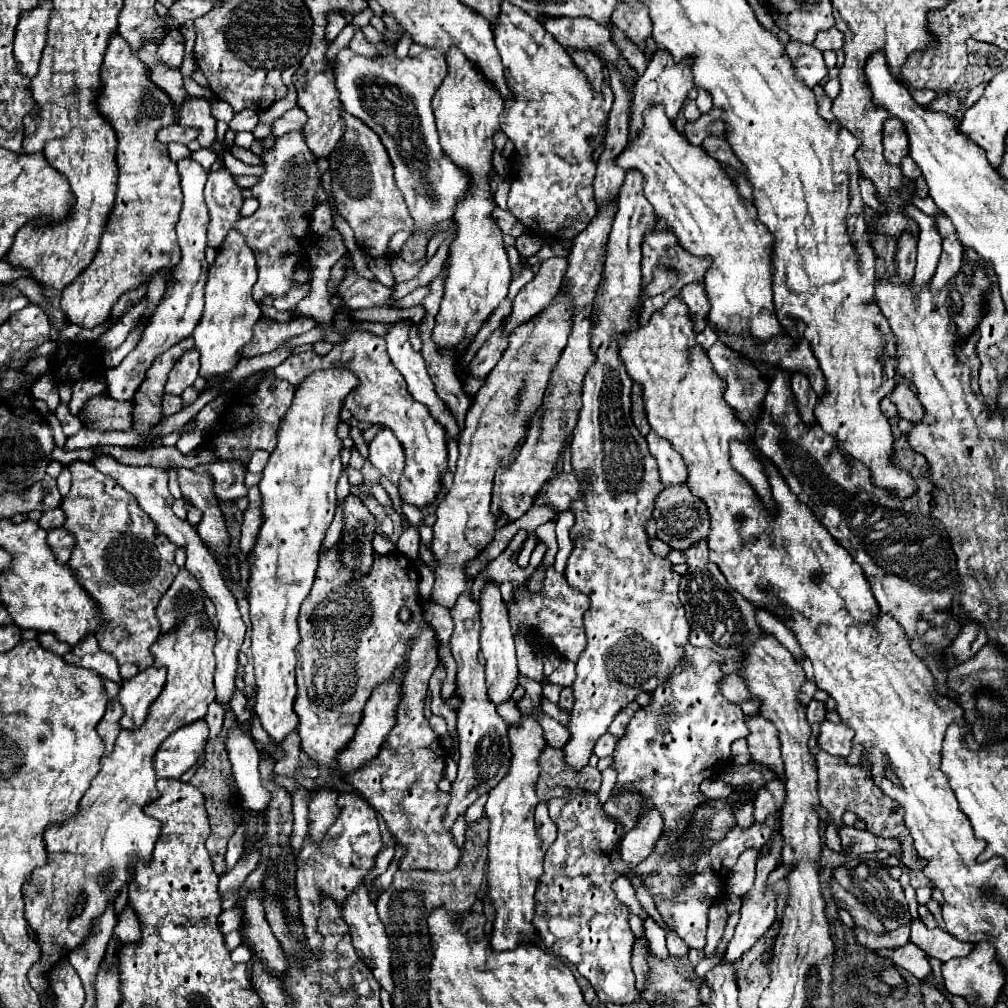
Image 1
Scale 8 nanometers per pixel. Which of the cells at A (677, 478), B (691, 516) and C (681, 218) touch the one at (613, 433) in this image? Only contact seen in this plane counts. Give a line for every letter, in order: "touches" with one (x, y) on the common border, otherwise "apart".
A: touches (655, 460)
B: touches (654, 502)
C: touches (643, 191)

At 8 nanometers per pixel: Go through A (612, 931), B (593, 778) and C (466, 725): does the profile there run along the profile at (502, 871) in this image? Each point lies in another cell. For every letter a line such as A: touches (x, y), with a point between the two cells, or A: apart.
A: touches (535, 899)
B: touches (538, 775)
C: touches (510, 761)

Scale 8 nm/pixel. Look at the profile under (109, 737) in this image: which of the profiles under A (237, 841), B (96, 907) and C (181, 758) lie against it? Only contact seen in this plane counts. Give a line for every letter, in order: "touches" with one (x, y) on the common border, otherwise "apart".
A: apart
B: touches (113, 745)
C: apart

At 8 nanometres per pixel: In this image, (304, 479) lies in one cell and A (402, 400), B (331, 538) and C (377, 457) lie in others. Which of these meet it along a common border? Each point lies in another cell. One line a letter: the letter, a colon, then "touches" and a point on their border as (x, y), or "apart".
A: touches (335, 367)
B: touches (328, 527)
C: apart

